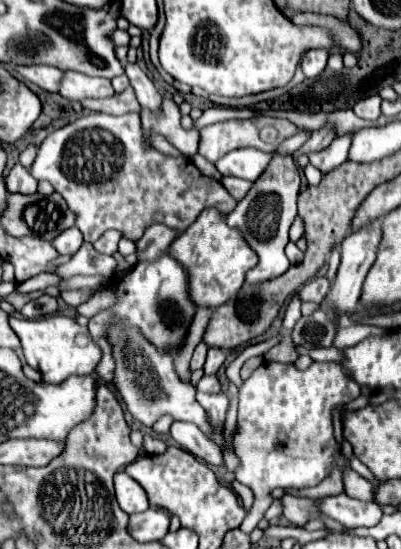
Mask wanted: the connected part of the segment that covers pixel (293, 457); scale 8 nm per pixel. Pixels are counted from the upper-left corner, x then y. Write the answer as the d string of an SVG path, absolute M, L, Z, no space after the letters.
M263 362L247 380L243 380L243 384L239 386L239 420L233 436L233 452L239 458L235 478L253 490L255 502L249 510L249 516L239 526L241 532L253 532L253 528L269 508L269 492L273 488L311 488L325 480L335 468L339 472L345 472L349 462L341 450L341 444L333 436L333 412L337 406L347 404L359 396L359 384L343 376L339 362L313 362L307 370L297 370L295 364Z

